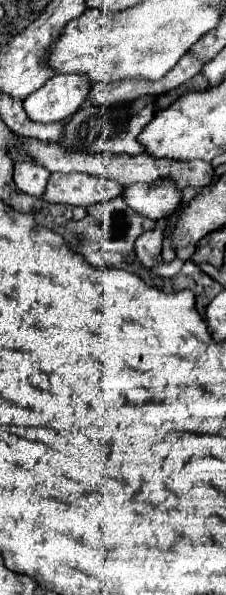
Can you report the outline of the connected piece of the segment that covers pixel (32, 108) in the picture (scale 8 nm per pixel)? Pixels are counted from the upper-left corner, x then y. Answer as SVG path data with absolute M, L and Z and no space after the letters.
M78 74L52 76L42 88L26 96L24 110L32 122L64 122L86 102L90 82Z

